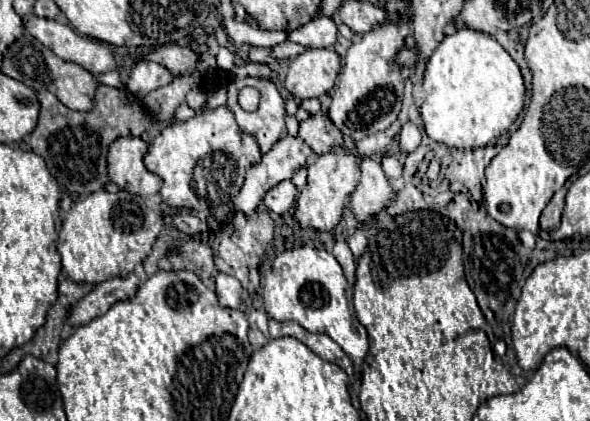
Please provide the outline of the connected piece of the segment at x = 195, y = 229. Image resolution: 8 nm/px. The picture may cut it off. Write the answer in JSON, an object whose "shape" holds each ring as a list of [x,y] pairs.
{"shape":[[[175,215],[173,217],[173,227],[185,235],[191,235],[191,237],[199,237],[201,231],[205,229],[205,233],[209,231],[207,225],[201,223],[201,219],[197,219],[195,215]]]}

